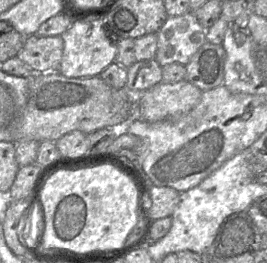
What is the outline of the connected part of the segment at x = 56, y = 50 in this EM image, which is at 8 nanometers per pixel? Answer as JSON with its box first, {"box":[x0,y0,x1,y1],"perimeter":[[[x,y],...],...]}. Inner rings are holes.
{"box":[19,35,63,73],"perimeter":[[[31,35],[26,37],[19,58],[34,73],[58,71],[63,53],[63,39],[61,36],[40,37]]]}

